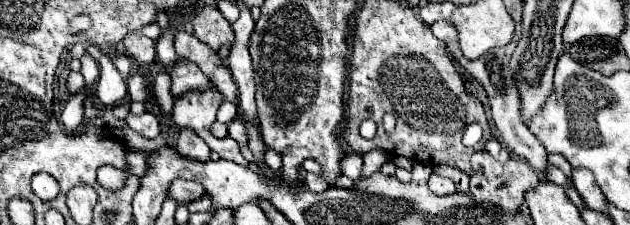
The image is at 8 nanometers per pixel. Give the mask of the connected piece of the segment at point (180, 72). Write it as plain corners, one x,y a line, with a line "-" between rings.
179,59
175,63
175,67
169,69
169,75
171,75
171,93
175,97
179,95
185,95
185,93
191,93
191,91
205,91
211,81
203,75
203,71
191,63
191,61
185,61
185,59

